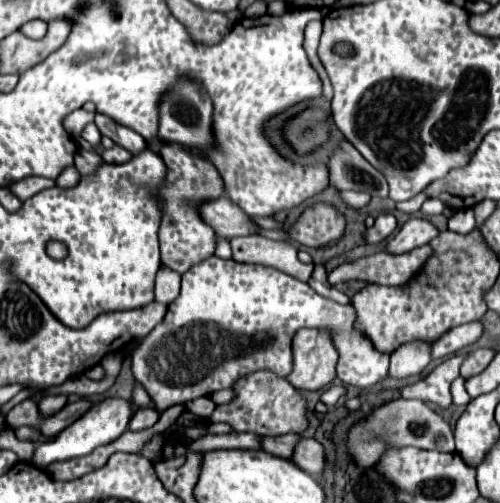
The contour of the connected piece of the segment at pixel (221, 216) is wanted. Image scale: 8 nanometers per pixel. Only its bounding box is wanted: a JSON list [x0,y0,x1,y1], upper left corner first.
[200,196,260,240]

